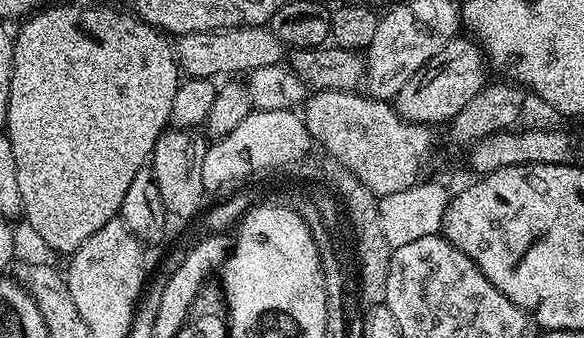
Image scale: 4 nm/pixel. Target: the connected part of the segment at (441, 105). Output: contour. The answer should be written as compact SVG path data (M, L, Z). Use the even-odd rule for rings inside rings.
M456 37L448 46L440 49L440 53L436 53L436 57L425 63L416 73L416 77L412 77L412 81L408 81L404 89L400 89L392 106L403 119L410 123L427 125L449 124L456 113L460 113L460 109L464 109L464 105L468 105L468 101L472 101L472 97L476 97L476 93L480 93L486 86L488 60L473 38L462 38Z

